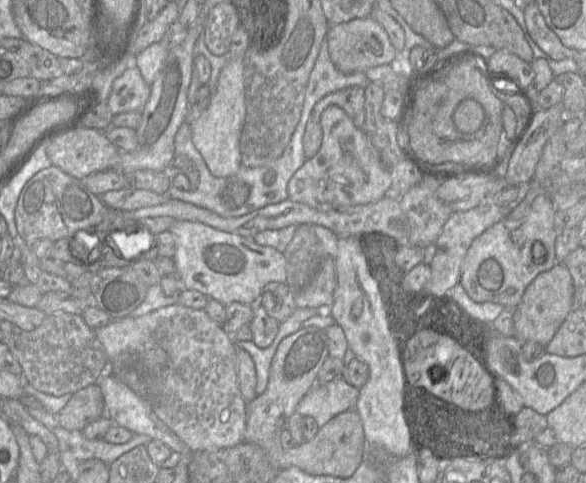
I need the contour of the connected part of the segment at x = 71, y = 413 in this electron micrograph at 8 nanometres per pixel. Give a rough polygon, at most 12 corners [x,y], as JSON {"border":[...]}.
{"border":[[98,384],[72,394],[58,413],[59,425],[82,430],[106,416]]}

